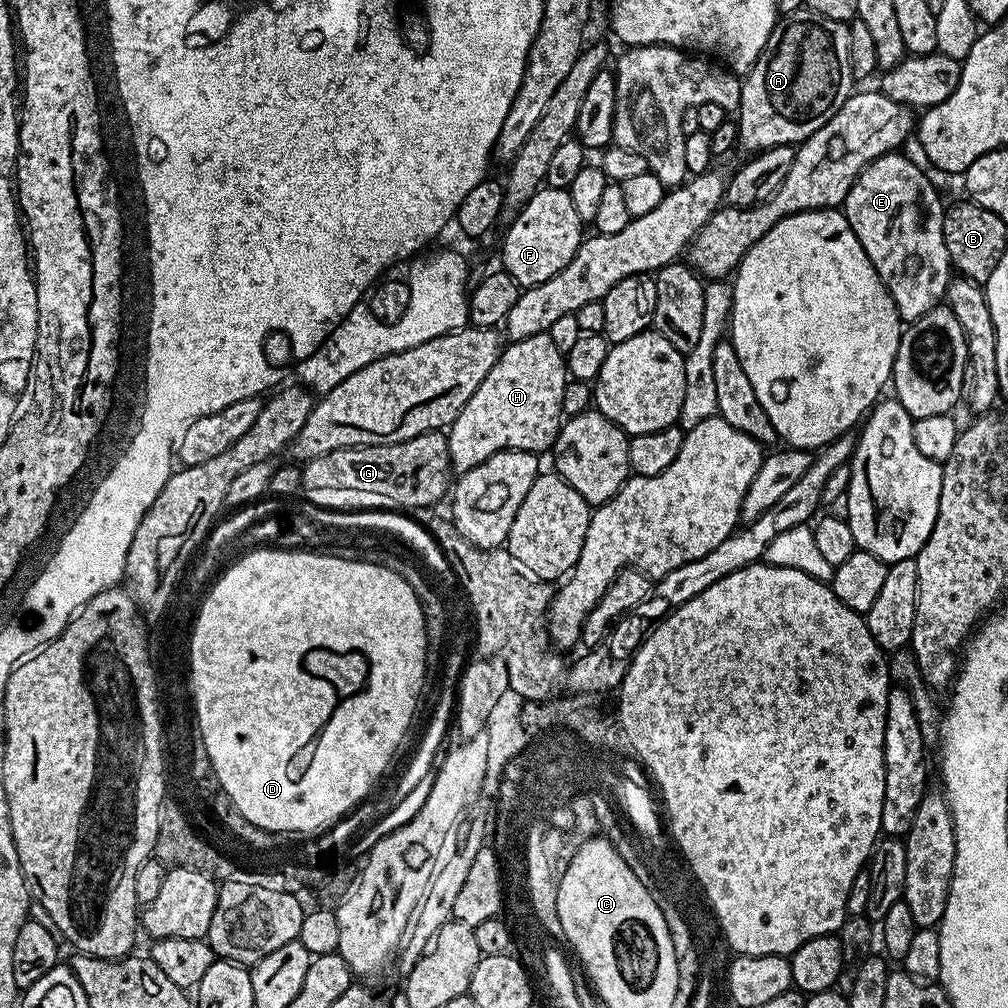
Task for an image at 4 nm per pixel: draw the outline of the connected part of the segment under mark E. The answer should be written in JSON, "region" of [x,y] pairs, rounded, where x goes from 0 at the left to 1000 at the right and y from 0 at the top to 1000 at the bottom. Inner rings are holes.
{"region":[[[896,150],[871,156],[843,185],[835,209],[843,220],[859,256],[871,268],[894,318],[915,315],[938,297],[942,277],[940,249],[935,232],[938,199],[933,199],[925,179]]]}

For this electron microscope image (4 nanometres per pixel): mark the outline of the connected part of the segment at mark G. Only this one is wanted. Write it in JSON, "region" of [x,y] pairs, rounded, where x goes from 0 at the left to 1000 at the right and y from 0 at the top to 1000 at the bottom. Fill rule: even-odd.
{"region":[[[439,428],[420,429],[394,440],[336,444],[305,457],[300,465],[301,495],[319,505],[425,504],[428,500],[435,499],[439,492],[441,495],[446,484],[444,434]]]}

